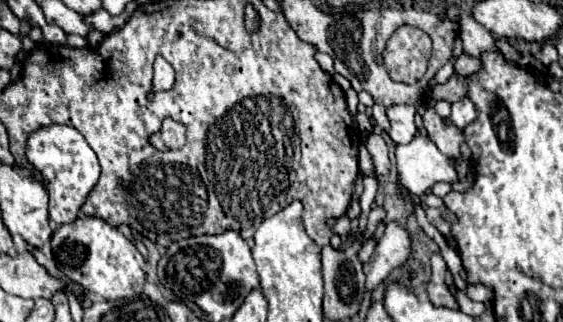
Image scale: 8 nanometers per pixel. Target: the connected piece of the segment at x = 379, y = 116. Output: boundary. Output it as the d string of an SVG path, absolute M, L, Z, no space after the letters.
M375 104L375 106L373 106L373 120L377 122L377 126L379 126L383 132L389 132L389 120L387 120L385 108L383 108L381 104Z

